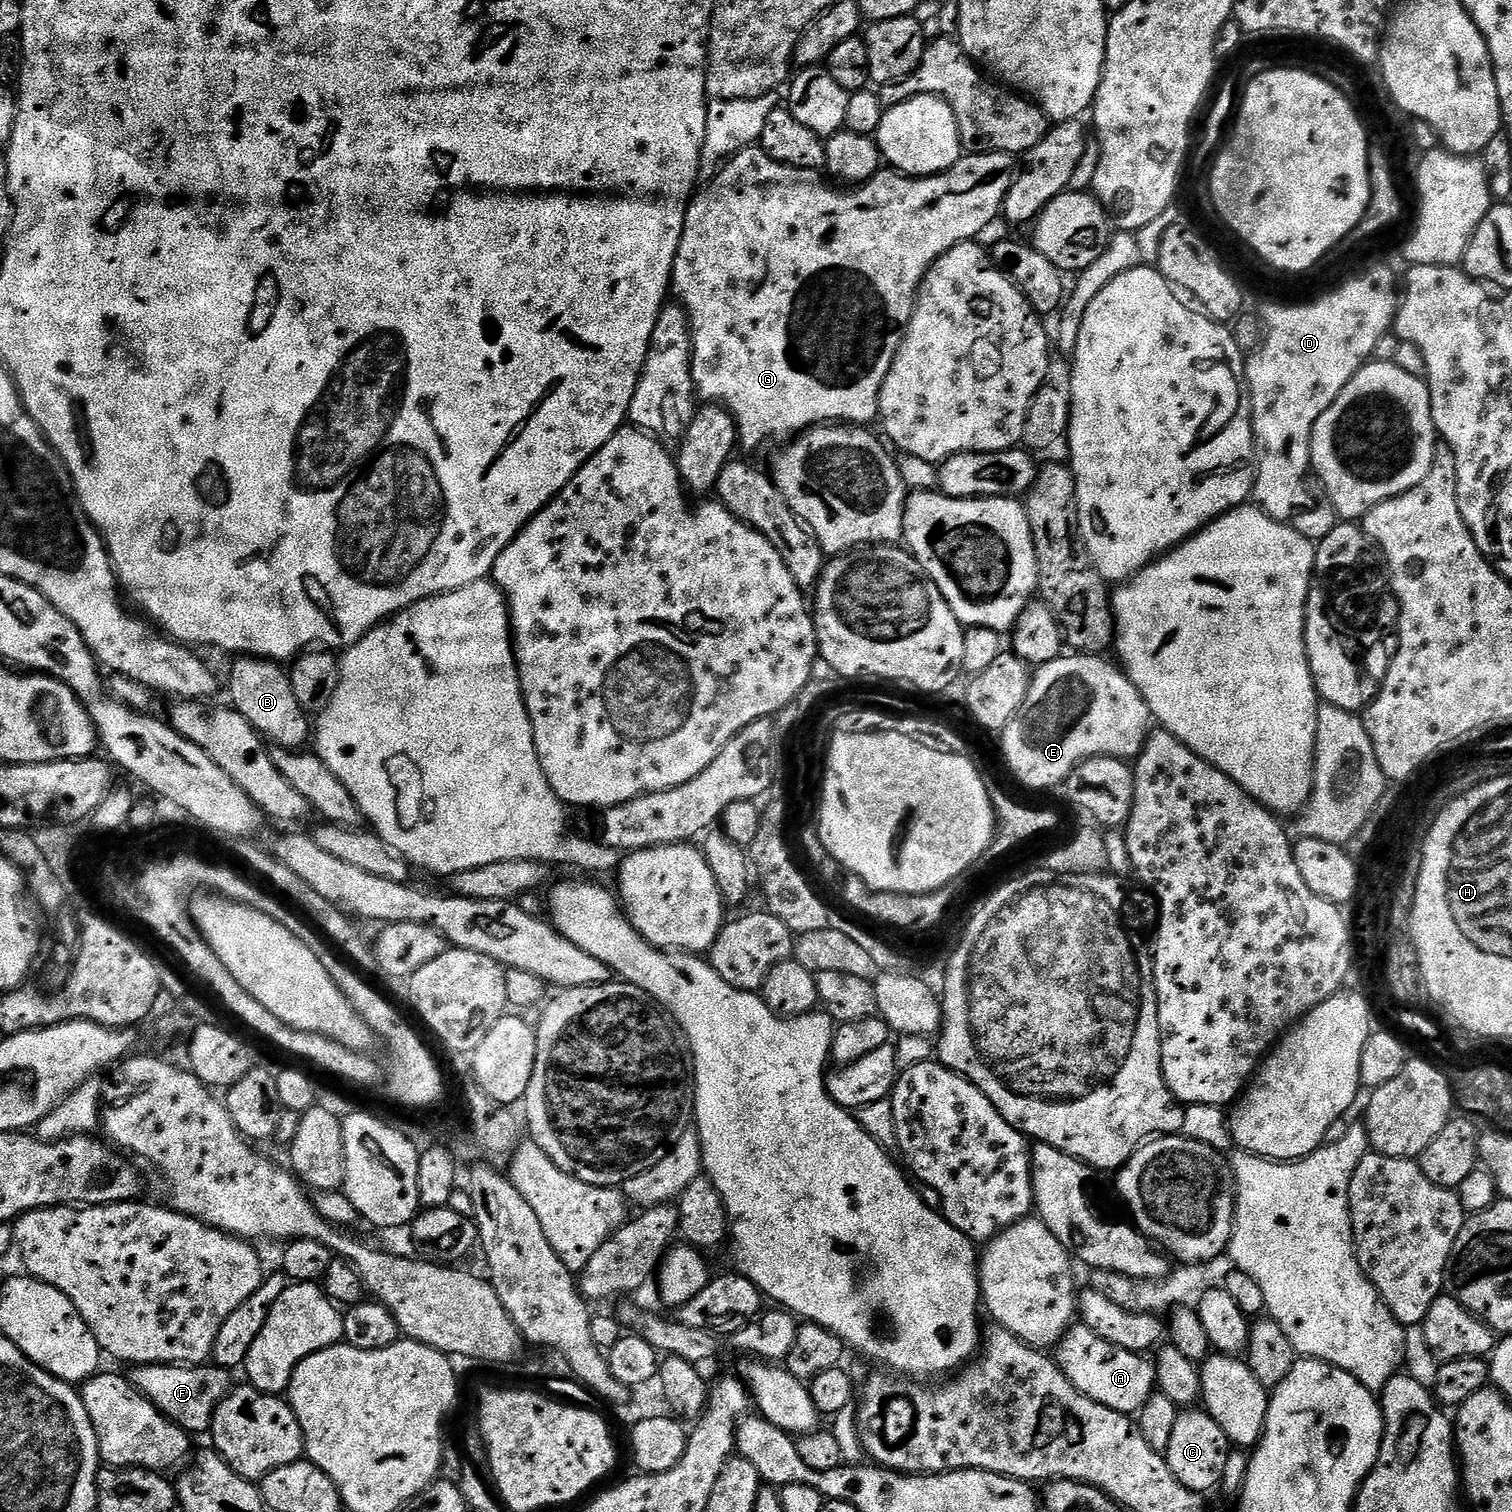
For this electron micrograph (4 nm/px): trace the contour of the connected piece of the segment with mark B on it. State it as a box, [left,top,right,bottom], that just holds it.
[228,656,310,750]

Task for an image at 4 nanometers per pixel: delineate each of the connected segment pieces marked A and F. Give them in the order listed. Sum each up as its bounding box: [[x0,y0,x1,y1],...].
[[1054,1323,1155,1413],[131,1362,234,1434]]

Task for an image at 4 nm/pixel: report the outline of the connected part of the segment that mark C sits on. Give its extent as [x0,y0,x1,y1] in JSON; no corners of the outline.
[1166,1406,1230,1494]

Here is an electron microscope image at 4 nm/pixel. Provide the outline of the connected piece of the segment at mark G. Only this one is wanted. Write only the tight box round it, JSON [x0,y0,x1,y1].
[670,146,1014,449]

